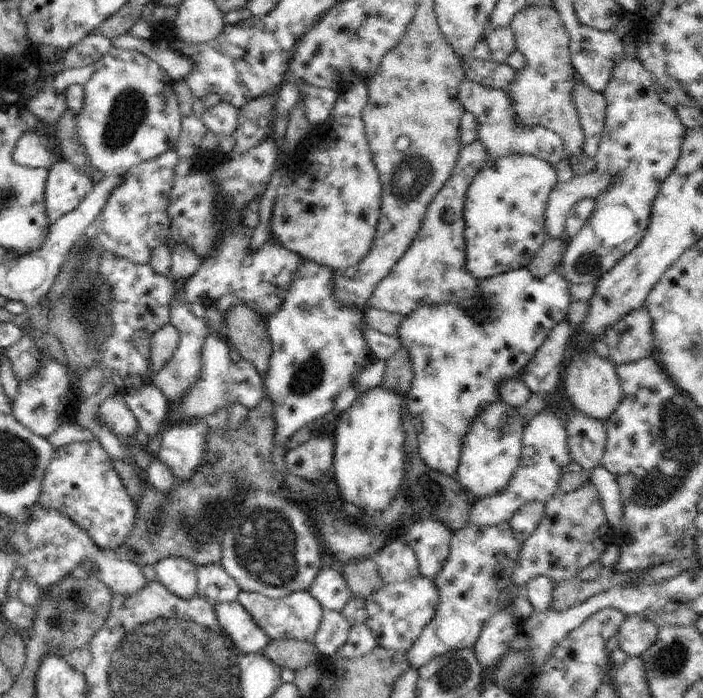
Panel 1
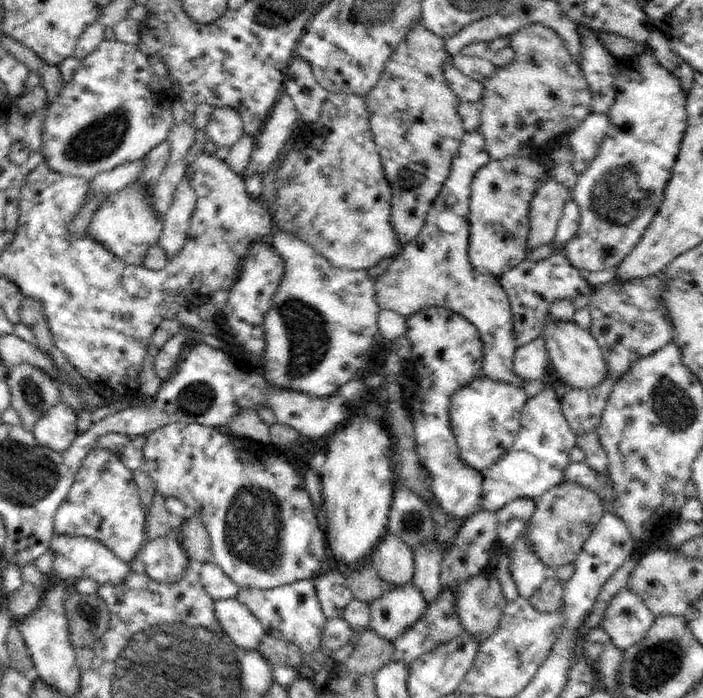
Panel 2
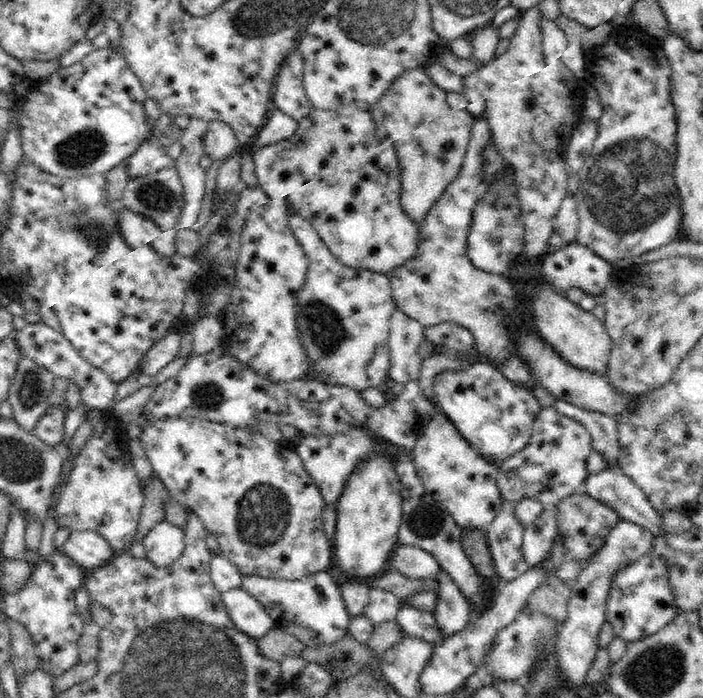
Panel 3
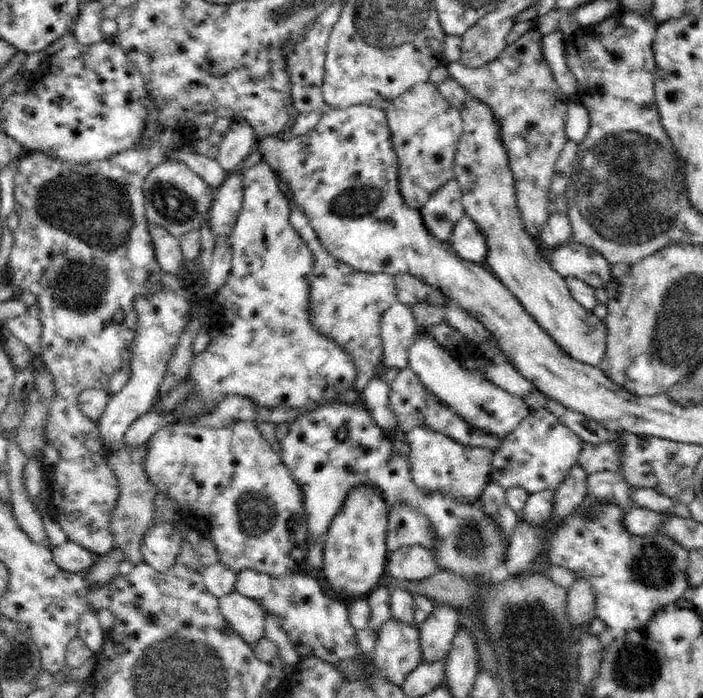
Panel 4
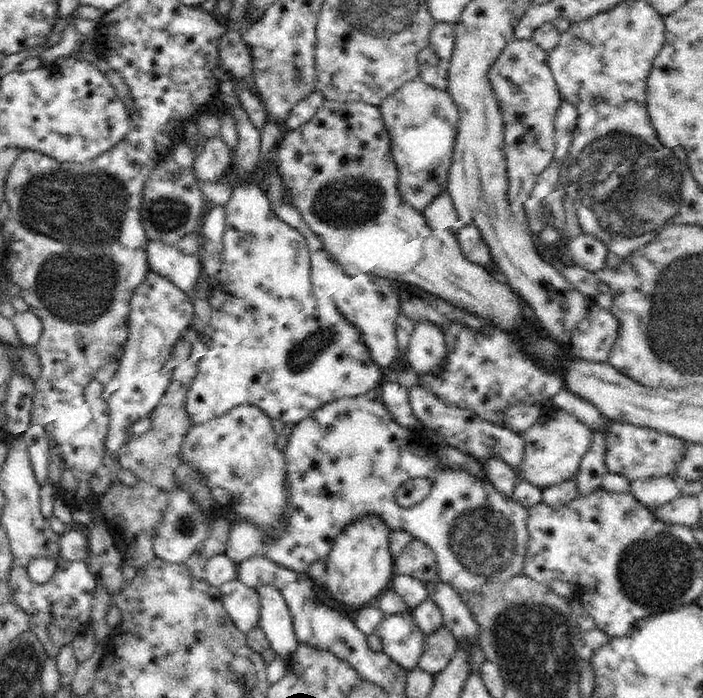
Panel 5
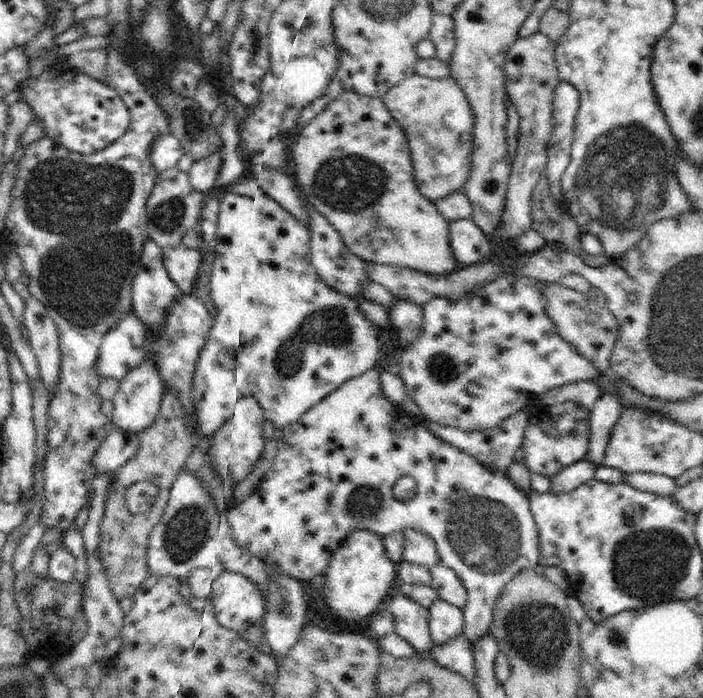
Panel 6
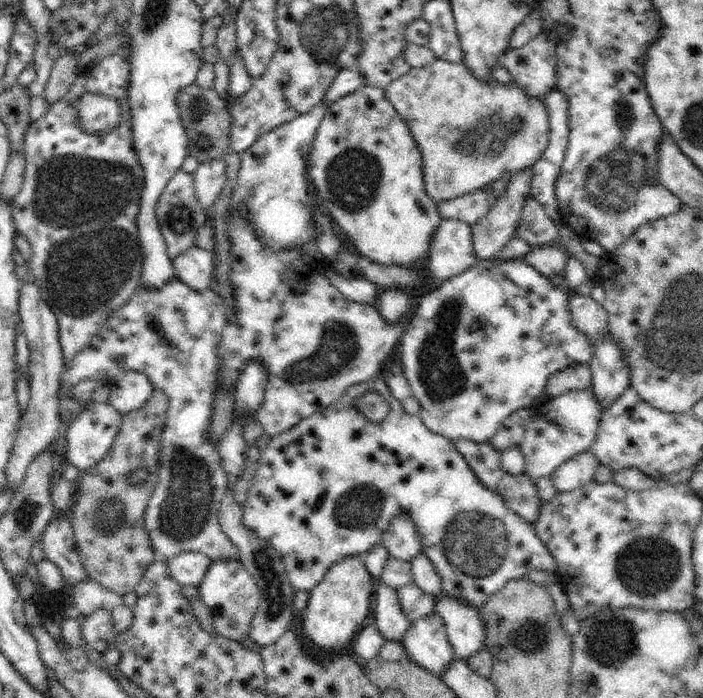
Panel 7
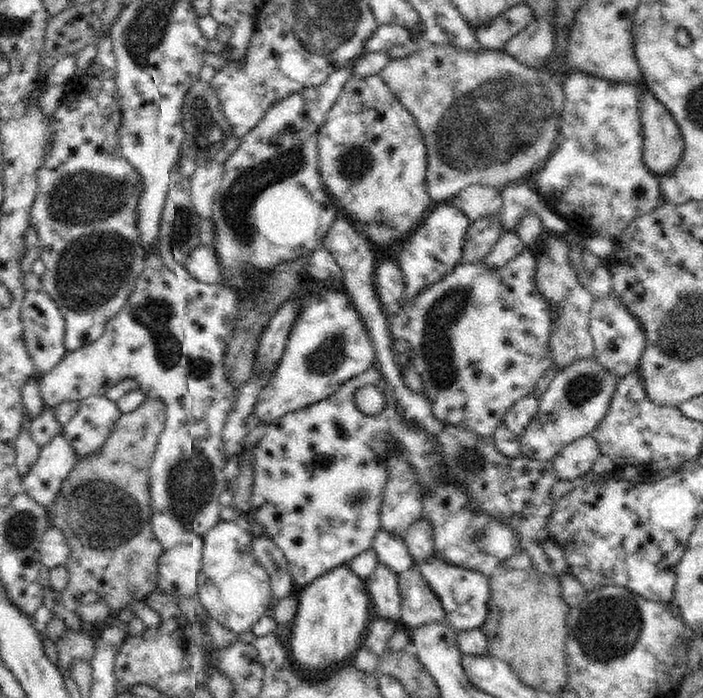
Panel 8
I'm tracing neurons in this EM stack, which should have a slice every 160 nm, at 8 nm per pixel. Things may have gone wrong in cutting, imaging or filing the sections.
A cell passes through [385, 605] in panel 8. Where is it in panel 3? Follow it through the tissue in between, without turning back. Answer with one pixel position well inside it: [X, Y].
[402, 665]

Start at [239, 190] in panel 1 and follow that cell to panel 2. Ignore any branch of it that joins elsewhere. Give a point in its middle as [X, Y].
[273, 135]

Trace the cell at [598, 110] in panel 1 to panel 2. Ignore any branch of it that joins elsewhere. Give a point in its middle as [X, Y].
[585, 143]

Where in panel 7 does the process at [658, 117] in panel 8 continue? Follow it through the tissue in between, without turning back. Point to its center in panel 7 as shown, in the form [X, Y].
[676, 172]

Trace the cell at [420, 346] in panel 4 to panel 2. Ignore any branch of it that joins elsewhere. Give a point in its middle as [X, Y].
[486, 415]

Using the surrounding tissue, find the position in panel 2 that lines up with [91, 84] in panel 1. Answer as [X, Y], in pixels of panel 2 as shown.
[88, 81]

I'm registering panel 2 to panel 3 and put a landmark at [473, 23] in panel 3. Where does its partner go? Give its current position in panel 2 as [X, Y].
[476, 18]

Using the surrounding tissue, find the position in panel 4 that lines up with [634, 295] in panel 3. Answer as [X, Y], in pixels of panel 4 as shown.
[634, 305]

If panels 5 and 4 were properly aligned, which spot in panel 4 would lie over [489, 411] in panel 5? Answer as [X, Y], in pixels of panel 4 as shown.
[478, 403]

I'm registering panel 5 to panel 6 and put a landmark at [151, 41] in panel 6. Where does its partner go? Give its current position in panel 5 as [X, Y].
[148, 36]

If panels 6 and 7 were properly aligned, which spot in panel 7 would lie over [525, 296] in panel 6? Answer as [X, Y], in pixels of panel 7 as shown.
[521, 299]

